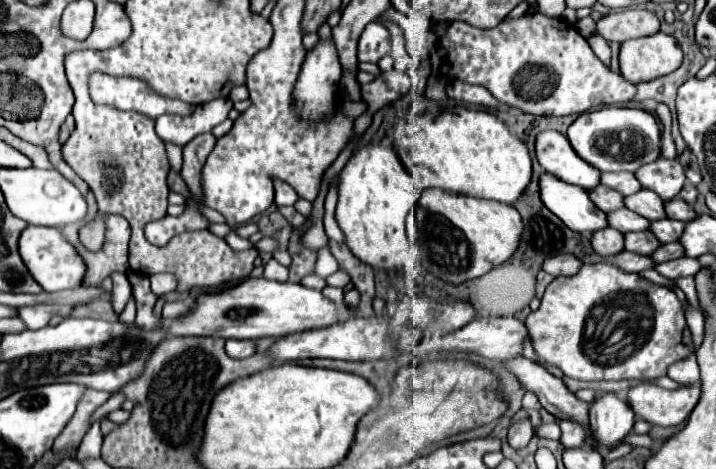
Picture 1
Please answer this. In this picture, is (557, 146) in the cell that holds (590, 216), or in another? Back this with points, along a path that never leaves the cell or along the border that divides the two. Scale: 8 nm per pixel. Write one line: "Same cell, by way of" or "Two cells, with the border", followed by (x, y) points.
Two cells, with the border (544, 171), (550, 172), (559, 180), (563, 180), (563, 182), (576, 184), (587, 190)

